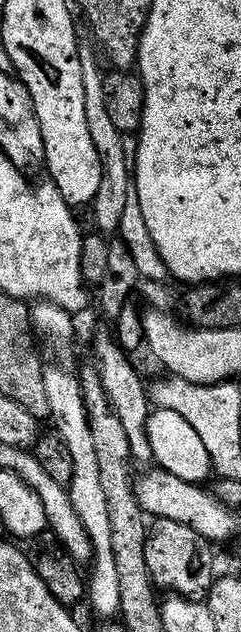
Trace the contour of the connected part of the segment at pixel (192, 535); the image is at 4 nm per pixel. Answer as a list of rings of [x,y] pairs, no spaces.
[[[156,518],[145,541],[145,565],[156,588],[185,599],[199,599],[211,590],[216,578],[215,555],[211,552],[213,543],[201,533],[195,532],[189,524],[180,521]]]

